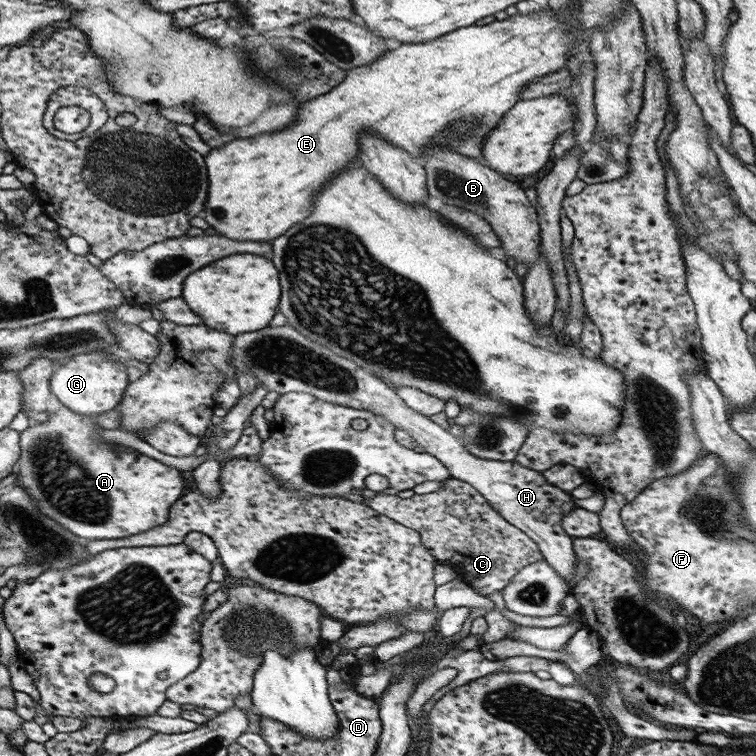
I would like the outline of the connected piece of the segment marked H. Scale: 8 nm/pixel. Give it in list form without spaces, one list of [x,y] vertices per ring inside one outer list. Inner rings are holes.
[[[267,325],[253,332],[234,335],[228,362],[233,364],[235,376],[237,373],[250,372],[266,390],[273,390],[279,395],[305,392],[331,404],[366,410],[375,416],[384,417],[395,429],[407,433],[423,452],[434,456],[447,470],[449,477],[469,484],[483,495],[501,518],[522,530],[538,547],[542,559],[559,578],[566,584],[573,580],[576,572],[573,538],[567,536],[561,528],[560,518],[576,505],[570,494],[547,484],[541,472],[523,468],[515,461],[485,460],[467,453],[458,438],[408,408],[389,384],[361,370],[361,367],[345,357],[337,356],[328,348],[306,339],[290,326]]]

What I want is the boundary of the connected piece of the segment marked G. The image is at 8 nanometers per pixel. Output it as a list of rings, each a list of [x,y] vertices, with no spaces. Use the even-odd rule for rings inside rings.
[[[92,350],[74,354],[56,363],[55,370],[48,380],[48,389],[59,402],[79,415],[97,416],[115,409],[128,385],[126,366],[109,359],[105,350]]]

